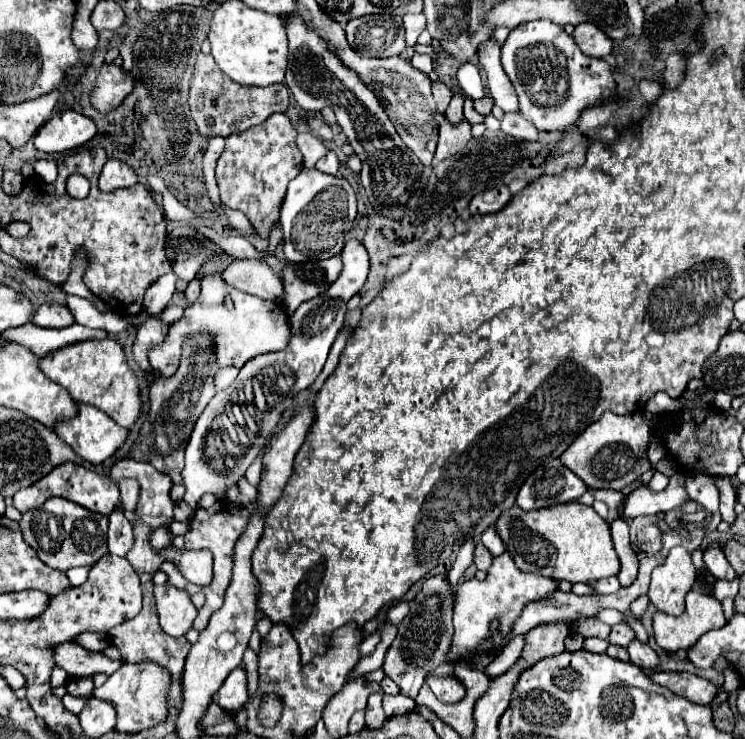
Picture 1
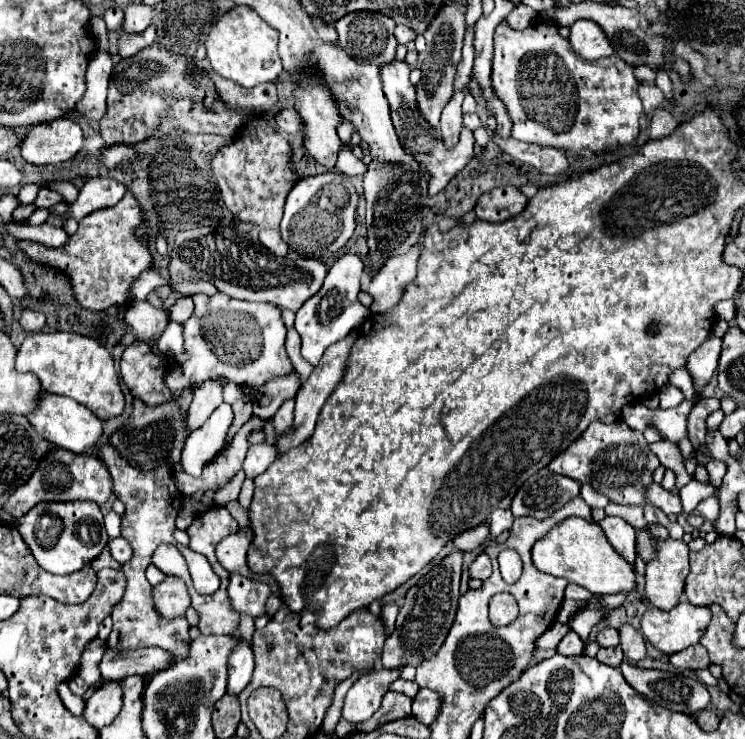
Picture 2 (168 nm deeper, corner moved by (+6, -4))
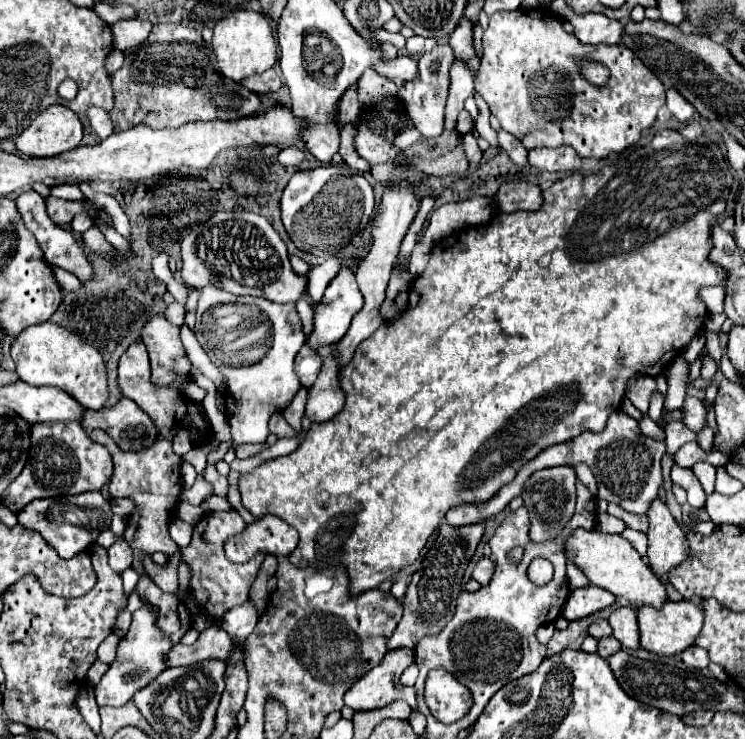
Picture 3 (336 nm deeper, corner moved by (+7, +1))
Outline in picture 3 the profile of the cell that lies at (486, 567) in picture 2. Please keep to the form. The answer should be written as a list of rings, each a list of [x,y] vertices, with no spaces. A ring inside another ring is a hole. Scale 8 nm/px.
[[[482,557],[482,559],[478,561],[478,565],[476,565],[472,577],[474,577],[478,583],[486,585],[486,583],[490,581],[492,573],[494,573],[494,563],[492,563],[492,559],[490,559],[490,557]]]

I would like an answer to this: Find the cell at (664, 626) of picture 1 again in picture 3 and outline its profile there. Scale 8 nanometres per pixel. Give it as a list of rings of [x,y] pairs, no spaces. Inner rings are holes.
[[[666,601],[662,609],[654,609],[650,605],[642,605],[638,609],[638,627],[640,627],[640,645],[646,651],[660,653],[660,655],[674,655],[682,653],[690,645],[694,645],[700,629],[704,625],[704,609],[694,605],[692,601]]]

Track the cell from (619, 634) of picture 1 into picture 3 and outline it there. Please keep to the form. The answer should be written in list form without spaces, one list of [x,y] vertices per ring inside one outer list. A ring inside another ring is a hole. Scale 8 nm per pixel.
[[[596,621],[596,623],[590,625],[588,633],[592,637],[596,637],[596,639],[602,639],[602,637],[610,637],[612,635],[612,627],[610,627],[608,621]]]

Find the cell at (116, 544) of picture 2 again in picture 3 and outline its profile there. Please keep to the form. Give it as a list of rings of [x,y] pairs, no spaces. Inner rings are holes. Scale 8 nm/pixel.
[[[118,539],[110,549],[108,549],[108,563],[116,573],[122,573],[132,565],[132,551],[126,539]]]

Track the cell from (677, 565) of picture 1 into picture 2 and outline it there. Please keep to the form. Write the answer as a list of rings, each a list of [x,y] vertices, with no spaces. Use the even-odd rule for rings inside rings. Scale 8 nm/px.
[[[651,534],[655,558],[647,564],[647,600],[661,608],[671,610],[683,594],[683,584],[689,572],[689,548],[683,540],[659,540]]]

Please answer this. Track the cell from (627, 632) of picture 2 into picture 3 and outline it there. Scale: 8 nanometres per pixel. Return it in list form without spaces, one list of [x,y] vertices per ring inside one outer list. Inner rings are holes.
[[[618,607],[608,619],[610,627],[614,629],[614,637],[622,643],[624,651],[640,649],[640,633],[636,623],[636,611],[632,607]]]

